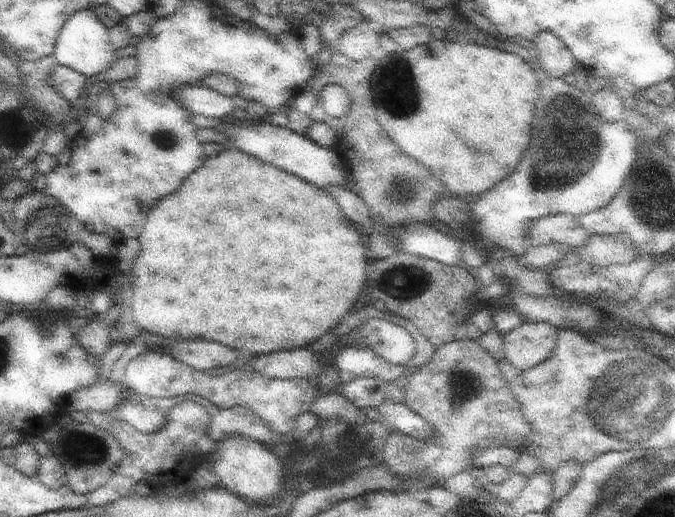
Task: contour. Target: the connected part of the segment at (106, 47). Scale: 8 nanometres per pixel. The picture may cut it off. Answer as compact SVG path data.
M82 10L70 16L60 32L55 47L54 58L59 65L72 68L90 80L100 73L110 70L119 59L116 48L110 42L110 30L95 16L94 10Z

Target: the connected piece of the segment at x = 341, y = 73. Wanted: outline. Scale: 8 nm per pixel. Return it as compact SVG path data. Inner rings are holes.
M332 53L330 62L318 66L314 78L309 83L312 94L318 102L309 116L326 122L334 130L334 134L338 138L333 149L334 152L344 159L352 172L352 178L354 178L358 189L357 194L370 208L372 220L376 222L375 218L378 216L378 220L382 220L382 228L386 228L384 232L374 232L374 234L366 234L364 237L365 246L372 250L370 261L384 260L384 258L390 258L390 256L402 252L402 248L398 248L398 240L401 239L402 232L406 228L412 227L413 224L430 224L430 220L434 218L434 208L437 207L440 196L460 198L469 207L474 206L476 200L480 198L480 195L456 196L456 194L452 194L452 190L448 190L446 184L433 176L424 164L420 164L418 160L401 152L398 144L395 144L394 140L386 135L378 122L377 108L372 97L371 81L377 65L372 58L359 62L347 58L342 53ZM328 84L342 86L352 100L352 108L344 118L327 116L322 109L322 92Z

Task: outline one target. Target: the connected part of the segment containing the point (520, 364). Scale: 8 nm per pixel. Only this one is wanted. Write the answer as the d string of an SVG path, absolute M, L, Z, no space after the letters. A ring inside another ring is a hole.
M526 320L503 336L503 353L520 370L531 370L552 357L559 332L550 322Z

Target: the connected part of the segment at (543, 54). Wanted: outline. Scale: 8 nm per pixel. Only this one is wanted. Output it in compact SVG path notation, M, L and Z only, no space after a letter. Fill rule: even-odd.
M538 32L534 38L534 45L539 55L539 67L548 76L562 77L564 74L573 74L579 66L572 52L554 32Z

